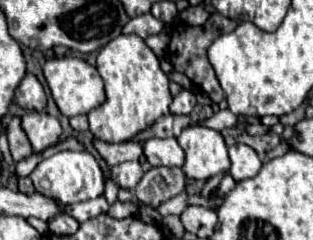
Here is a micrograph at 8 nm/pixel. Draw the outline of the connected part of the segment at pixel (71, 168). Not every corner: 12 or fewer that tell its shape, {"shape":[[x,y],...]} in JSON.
{"shape":[[59,151],[29,177],[61,203],[103,195],[105,177],[87,151]]}

